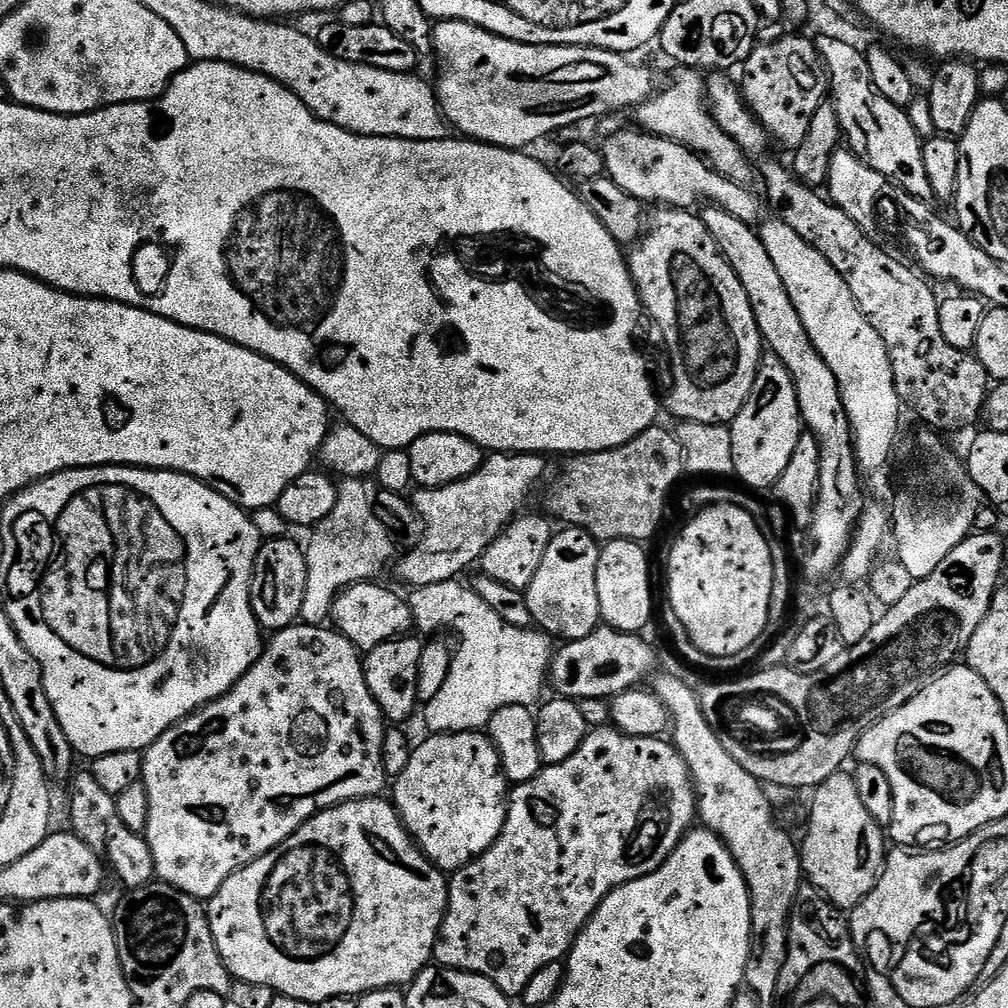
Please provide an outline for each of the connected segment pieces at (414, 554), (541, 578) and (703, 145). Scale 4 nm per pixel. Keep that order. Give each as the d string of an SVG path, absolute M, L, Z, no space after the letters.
M494 452L484 457L484 465L481 466L477 472L470 474L466 478L462 478L458 482L450 482L446 486L441 488L420 488L419 490L413 491L411 493L410 499L416 506L416 513L420 515L421 520L424 522L424 535L420 537L419 540L415 541L414 546L404 557L397 559L394 564L394 569L396 568L396 576L401 580L402 583L408 584L412 588L421 588L422 586L430 586L434 582L446 582L447 580L455 580L457 578L463 577L463 572L467 570L468 567L475 565L484 556L484 551L490 546L490 542L494 542L494 538L498 538L501 532L516 519L518 513L521 511L520 508L528 499L532 496L532 491L540 484L540 479L544 476L544 460L545 457L540 454L533 454L530 452Z
M571 526L561 527L553 535L550 546L546 546L538 574L534 574L526 595L533 621L549 636L561 636L561 641L567 642L586 638L601 627L596 585L600 550L601 545L589 532Z
M681 67L680 73L672 80L669 88L657 91L642 103L637 104L634 115L641 129L652 135L661 136L664 139L673 140L688 148L690 151L699 154L726 179L742 185L751 185L751 180L757 179L758 172L754 169L753 161L749 160L747 154L740 149L738 142L718 126L718 122L713 118L708 110L706 96L702 89L706 80L697 69Z

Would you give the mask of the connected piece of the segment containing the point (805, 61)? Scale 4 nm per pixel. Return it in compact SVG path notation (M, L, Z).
M787 34L769 44L757 43L744 61L742 71L744 102L765 132L787 150L802 146L802 138L806 138L806 130L810 130L810 122L814 122L814 113L830 92L828 73L816 48L816 40Z

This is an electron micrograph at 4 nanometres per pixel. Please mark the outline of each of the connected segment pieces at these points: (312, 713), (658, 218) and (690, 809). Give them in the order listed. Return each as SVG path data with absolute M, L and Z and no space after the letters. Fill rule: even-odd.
M297 622L290 628L275 633L265 643L254 666L224 696L199 708L185 720L179 720L173 728L168 728L143 753L144 775L142 783L150 798L150 818L146 829L146 839L156 867L155 875L163 883L182 890L188 896L201 902L211 901L220 887L238 870L249 867L255 860L261 860L268 852L274 852L291 838L307 820L316 819L319 812L327 812L336 804L347 804L370 796L380 796L389 783L390 777L382 766L382 746L386 717L378 706L370 686L366 682L364 661L360 649L354 647L344 636L328 626L317 626Z
M661 207L656 213L651 213L646 224L646 231L641 235L635 244L631 245L627 253L628 269L632 275L633 282L640 295L640 303L643 311L652 315L654 323L660 327L660 332L664 335L664 344L668 347L668 356L672 359L672 393L668 396L668 412L676 419L676 422L691 422L693 424L722 424L731 425L736 415L742 410L746 398L750 398L750 390L754 386L754 378L760 369L762 359L762 337L758 330L758 322L754 318L754 310L750 306L750 298L730 262L720 253L720 248L714 242L710 230L706 230L703 219L695 211L674 207Z
M605 726L602 728L594 728L589 731L588 737L582 742L582 746L578 746L578 750L574 754L570 754L570 758L566 758L566 762L558 762L557 764L550 764L540 769L538 775L530 778L530 782L525 784L517 784L510 792L510 807L508 810L508 821L504 824L504 833L496 840L492 848L483 852L477 860L466 865L451 877L450 883L446 888L446 911L444 914L444 921L438 926L436 933L436 947L434 949L434 960L439 967L453 968L459 972L473 972L479 976L485 976L490 982L494 982L494 986L498 986L498 990L502 990L504 995L509 998L523 997L526 986L530 986L530 978L534 978L534 974L538 974L538 970L542 970L542 966L550 966L551 964L559 964L567 957L572 950L572 944L579 938L581 930L588 924L589 918L596 913L598 906L606 899L615 888L621 888L623 884L629 884L632 880L636 880L640 876L648 876L652 872L659 870L667 860L674 854L680 843L684 841L685 836L693 831L692 824L698 817L698 797L696 794L696 784L692 781L692 772L686 766L686 762L680 751L676 748L675 743L669 742L667 739L659 736L651 736L650 738L642 738L641 736L627 736L625 732L621 732L615 726Z

